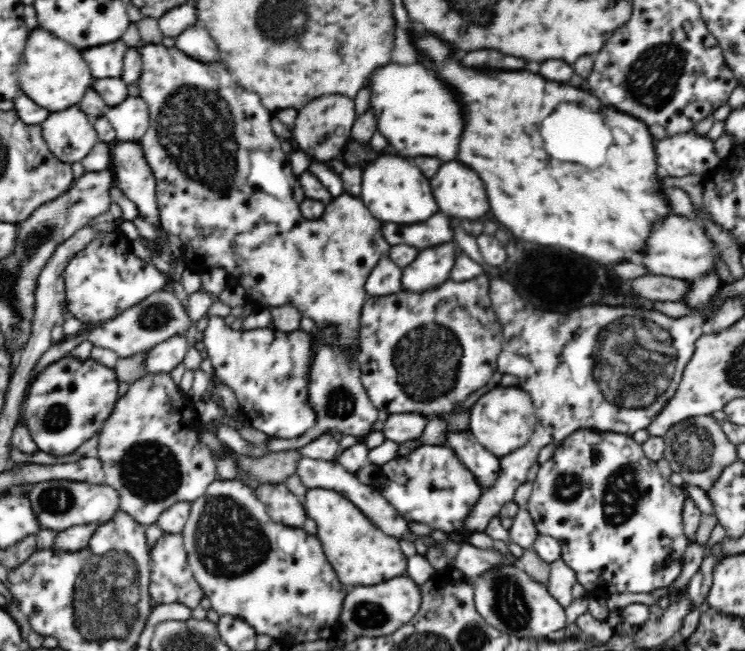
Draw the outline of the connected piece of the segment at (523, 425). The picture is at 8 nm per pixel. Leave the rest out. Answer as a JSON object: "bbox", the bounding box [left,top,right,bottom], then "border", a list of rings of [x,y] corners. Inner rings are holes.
{"bbox":[468,384,536,458],"border":[[[498,384],[498,388],[494,387],[494,390],[480,396],[470,408],[468,431],[486,450],[500,458],[524,446],[532,436],[536,422],[534,403],[528,392],[520,390],[518,386],[502,388]]]}

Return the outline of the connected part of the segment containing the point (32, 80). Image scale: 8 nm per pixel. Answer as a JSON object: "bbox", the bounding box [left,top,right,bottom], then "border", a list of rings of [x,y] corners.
{"bbox":[18,26,94,112],"border":[[[40,26],[29,32],[19,62],[18,78],[26,96],[50,112],[66,110],[78,104],[86,88],[94,84],[94,78],[82,54],[70,44],[66,44],[64,40],[58,40],[56,36],[52,36],[50,31],[42,30]]]}

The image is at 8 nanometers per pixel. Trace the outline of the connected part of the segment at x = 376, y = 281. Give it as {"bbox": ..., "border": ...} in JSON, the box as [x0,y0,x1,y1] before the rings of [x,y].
{"bbox":[366,256,404,296],"border":[[[389,256],[381,258],[368,276],[366,292],[368,295],[384,296],[404,289],[402,285],[404,270]]]}

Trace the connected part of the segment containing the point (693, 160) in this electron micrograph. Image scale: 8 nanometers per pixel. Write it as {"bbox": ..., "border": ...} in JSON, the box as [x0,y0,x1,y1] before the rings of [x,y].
{"bbox":[656,129,722,179],"border":[[[694,129],[660,140],[656,144],[656,158],[658,158],[658,166],[664,168],[663,175],[668,174],[669,177],[678,179],[688,175],[705,176],[716,171],[716,167],[722,162],[722,156],[716,153],[714,141],[708,136],[699,135]]]}

